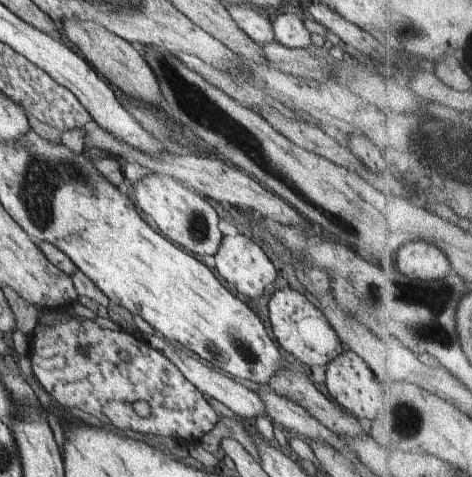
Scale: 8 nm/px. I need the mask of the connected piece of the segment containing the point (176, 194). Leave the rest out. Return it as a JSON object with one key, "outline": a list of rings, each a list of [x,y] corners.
{"outline":[[[151,173],[135,183],[134,188],[135,206],[152,221],[156,221],[156,229],[166,239],[184,247],[186,251],[196,253],[198,257],[216,255],[223,240],[223,235],[218,228],[220,217],[206,199],[198,196],[197,192],[190,191],[188,185],[184,185],[176,178],[156,173]]]}

